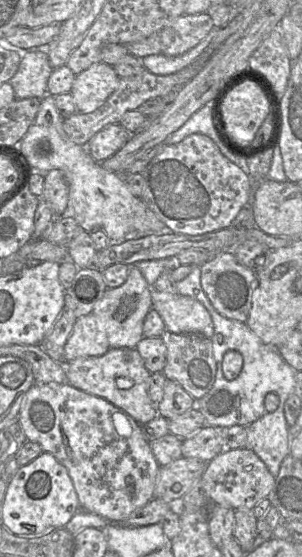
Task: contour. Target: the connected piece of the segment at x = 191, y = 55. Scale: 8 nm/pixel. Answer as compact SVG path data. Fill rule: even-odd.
M214 27L203 41L180 56L168 57L163 54L148 55L142 58L143 64L148 71L155 75L166 76L174 74L197 60L215 39L219 29L221 28Z

